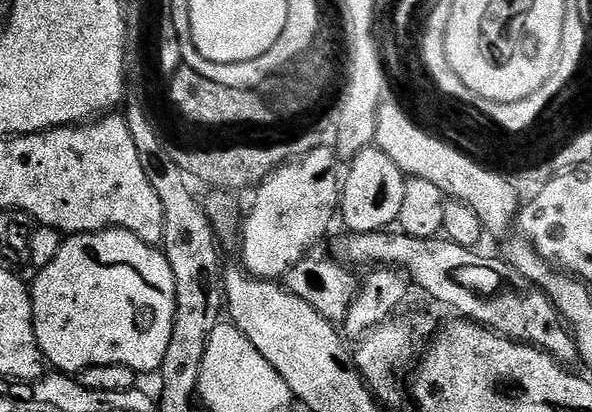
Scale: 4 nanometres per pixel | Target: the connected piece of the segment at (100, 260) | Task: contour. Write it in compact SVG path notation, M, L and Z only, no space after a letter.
M91 231L81 235L68 235L61 242L58 257L50 261L50 265L39 268L35 272L36 280L31 280L32 308L34 309L34 333L38 337L38 345L42 349L45 360L52 363L57 372L79 373L94 365L126 365L131 371L159 372L162 357L166 357L166 349L170 346L170 337L174 333L174 313L176 312L176 290L174 289L174 273L170 269L170 261L166 261L163 250L159 246L142 241L129 231Z

